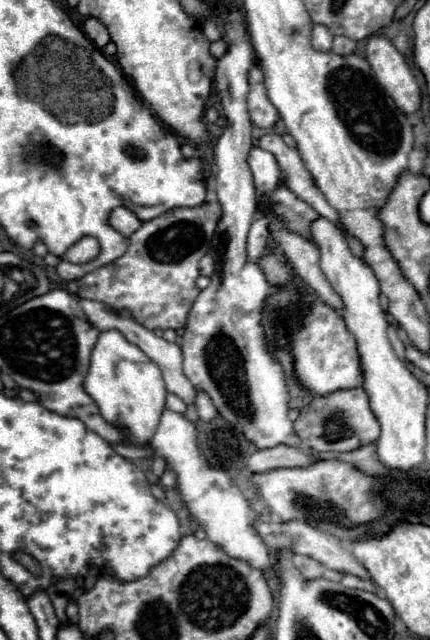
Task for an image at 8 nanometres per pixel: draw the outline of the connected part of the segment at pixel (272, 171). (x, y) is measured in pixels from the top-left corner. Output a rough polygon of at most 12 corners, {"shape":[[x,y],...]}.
{"shape":[[251,148],[249,168],[259,194],[281,184],[281,170],[271,152]]}

